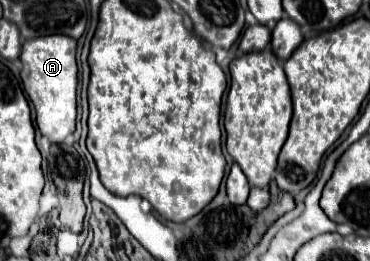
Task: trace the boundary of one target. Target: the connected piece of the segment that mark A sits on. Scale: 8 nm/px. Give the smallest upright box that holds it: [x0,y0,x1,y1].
[21,34,77,144]

